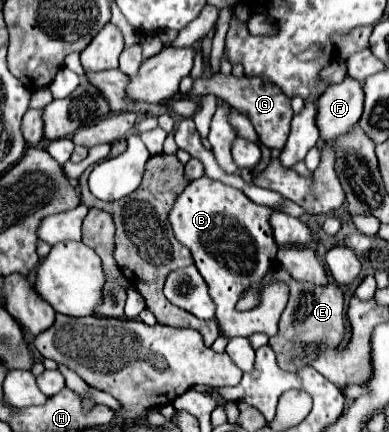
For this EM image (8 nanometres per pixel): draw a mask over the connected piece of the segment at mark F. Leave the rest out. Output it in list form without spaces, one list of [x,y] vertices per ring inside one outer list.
[[[349,75],[341,83],[327,87],[317,101],[317,127],[321,139],[329,141],[349,131],[363,115],[363,97],[361,81]]]

